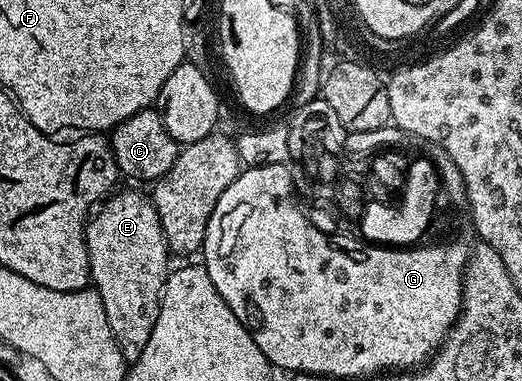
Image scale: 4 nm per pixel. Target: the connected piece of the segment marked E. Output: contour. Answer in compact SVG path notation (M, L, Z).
M135 191L117 194L112 194L106 203L98 208L98 211L88 220L84 233L90 261L90 282L102 297L106 319L109 320L110 330L113 331L115 342L122 351L124 361L133 363L145 349L145 343L149 341L153 325L160 313L163 287L171 267L169 263L171 252L165 239L164 229L161 227L160 216L157 215L155 205L150 198L146 194L141 195Z

